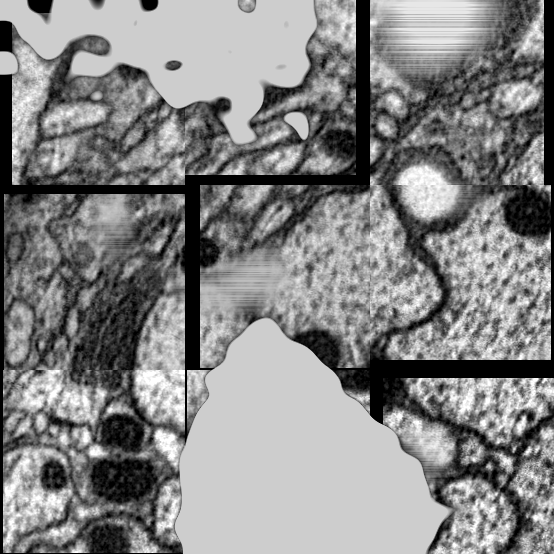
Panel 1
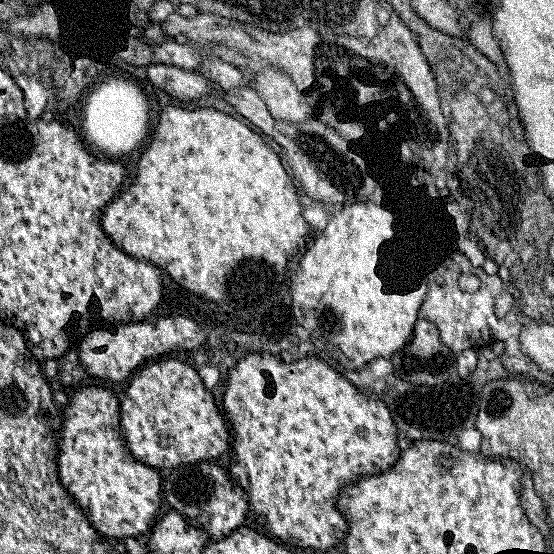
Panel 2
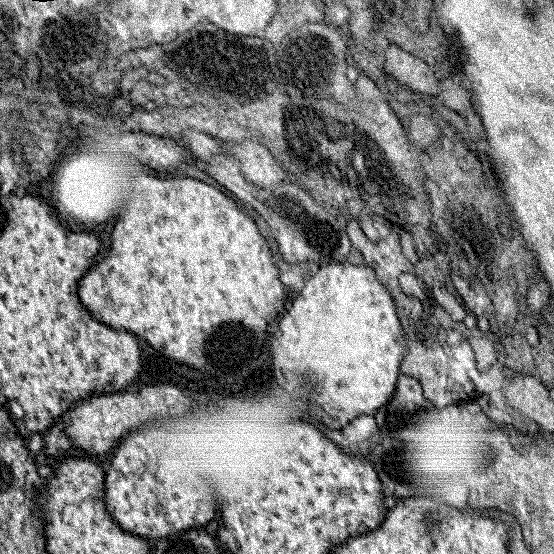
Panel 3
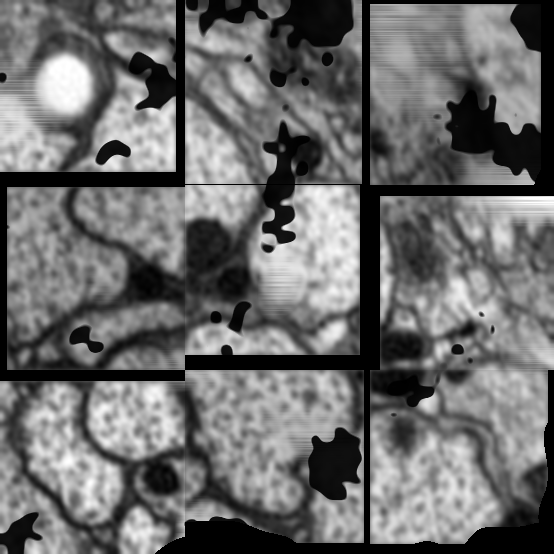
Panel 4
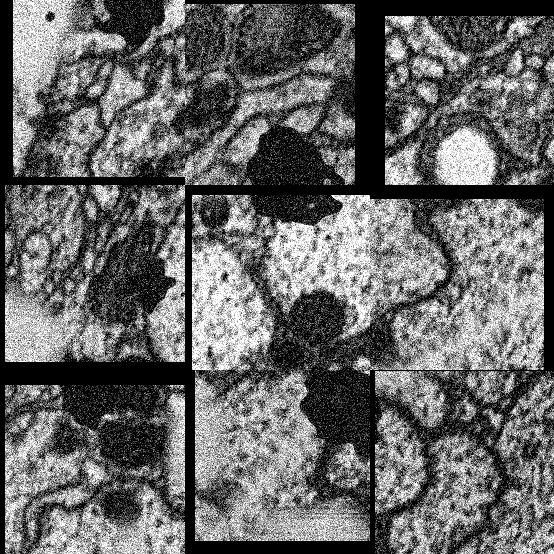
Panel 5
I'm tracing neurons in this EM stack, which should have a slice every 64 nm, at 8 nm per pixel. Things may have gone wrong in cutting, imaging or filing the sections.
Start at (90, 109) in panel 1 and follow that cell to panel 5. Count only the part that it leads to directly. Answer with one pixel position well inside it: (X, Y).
(113, 38)

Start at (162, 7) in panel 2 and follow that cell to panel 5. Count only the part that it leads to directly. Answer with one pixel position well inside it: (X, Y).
(398, 52)

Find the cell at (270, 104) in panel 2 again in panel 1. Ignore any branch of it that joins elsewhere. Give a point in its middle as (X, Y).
(248, 200)

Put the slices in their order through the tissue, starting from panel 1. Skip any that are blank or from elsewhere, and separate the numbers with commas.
1, 5, 4, 3, 2

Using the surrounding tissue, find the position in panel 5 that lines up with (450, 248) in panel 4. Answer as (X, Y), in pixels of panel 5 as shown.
(87, 276)

